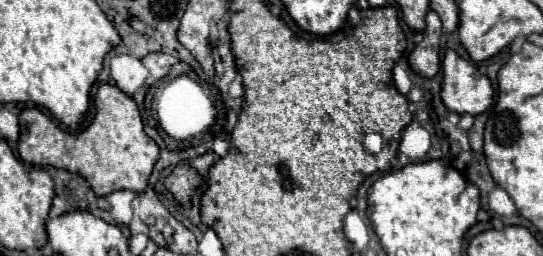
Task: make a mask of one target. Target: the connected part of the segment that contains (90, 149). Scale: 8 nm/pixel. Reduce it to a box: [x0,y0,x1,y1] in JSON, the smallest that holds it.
[19,84,159,196]

